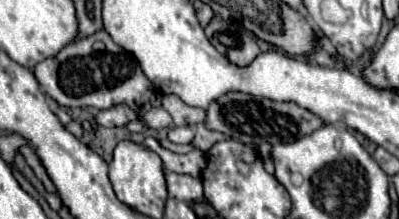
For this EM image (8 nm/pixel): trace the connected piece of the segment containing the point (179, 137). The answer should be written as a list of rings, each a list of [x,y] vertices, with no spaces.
[[[173,127],[169,131],[169,139],[173,143],[191,143],[195,137],[195,131],[191,127]]]

